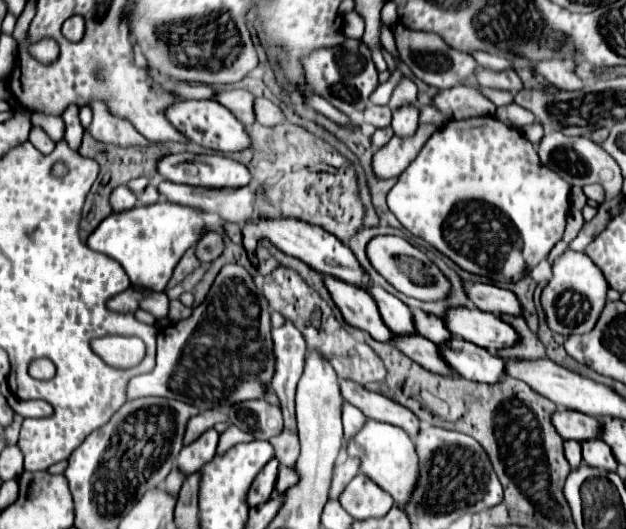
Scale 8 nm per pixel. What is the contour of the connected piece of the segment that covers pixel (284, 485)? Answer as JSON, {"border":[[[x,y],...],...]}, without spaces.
{"border":[[[280,466],[278,468],[278,478],[276,478],[276,492],[280,492],[280,494],[284,494],[290,486],[294,486],[294,482],[296,482],[296,478],[298,478],[298,474],[296,474],[296,470],[292,470],[292,468],[286,468],[286,466]]]}

